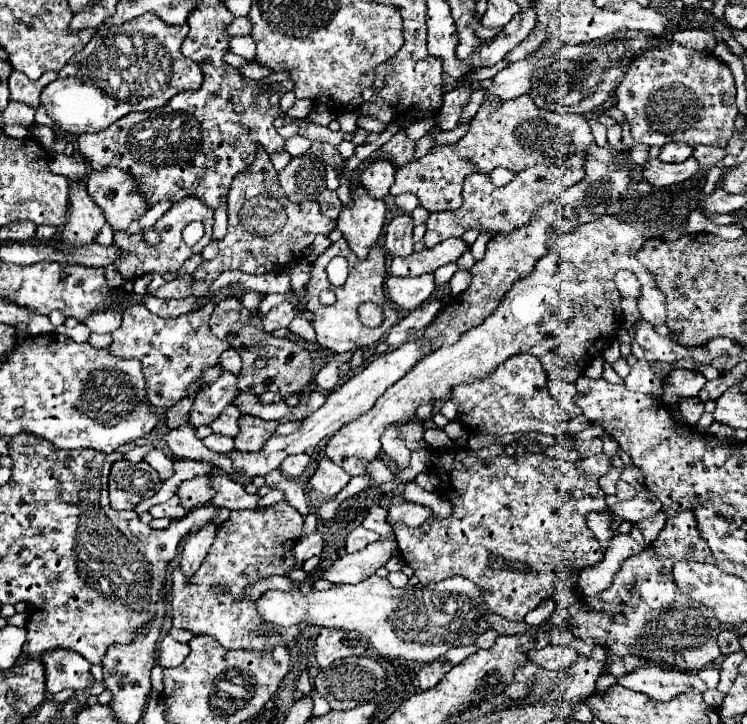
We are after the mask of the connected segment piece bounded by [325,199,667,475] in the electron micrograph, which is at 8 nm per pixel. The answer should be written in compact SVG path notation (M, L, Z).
M561 200L549 203L557 229L547 243L547 253L537 261L533 273L527 279L517 281L511 291L505 293L493 315L489 315L479 327L463 333L455 345L441 347L421 359L409 371L409 375L401 377L393 387L389 387L389 391L385 391L385 395L381 395L373 409L347 423L337 435L333 435L325 449L325 455L333 463L343 467L349 475L365 475L367 463L381 451L379 437L389 423L397 425L413 419L415 409L421 403L447 399L453 385L471 383L473 379L489 375L489 371L511 355L531 353L541 361L543 369L547 371L547 379L563 379L573 383L615 339L617 327L621 329L623 325L621 293L613 281L619 269L633 271L639 277L641 297L637 303L641 317L651 325L665 323L665 295L659 291L653 273L649 273L649 269L635 259L635 253L651 235L649 227L631 227L617 215L601 215L591 223L573 225L571 221L561 219L561 213L565 213Z

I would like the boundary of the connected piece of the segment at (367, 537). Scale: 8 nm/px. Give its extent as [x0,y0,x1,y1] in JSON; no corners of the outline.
[347,527,379,553]

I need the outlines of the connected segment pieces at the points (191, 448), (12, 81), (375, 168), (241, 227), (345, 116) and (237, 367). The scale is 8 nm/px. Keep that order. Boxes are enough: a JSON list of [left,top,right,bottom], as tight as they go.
[[165,425,233,473],[9,71,57,107],[361,159,395,199],[191,147,335,297],[337,107,359,133],[219,349,241,375]]

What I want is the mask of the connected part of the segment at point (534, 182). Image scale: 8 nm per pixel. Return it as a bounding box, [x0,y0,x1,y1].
[425,165,585,247]

